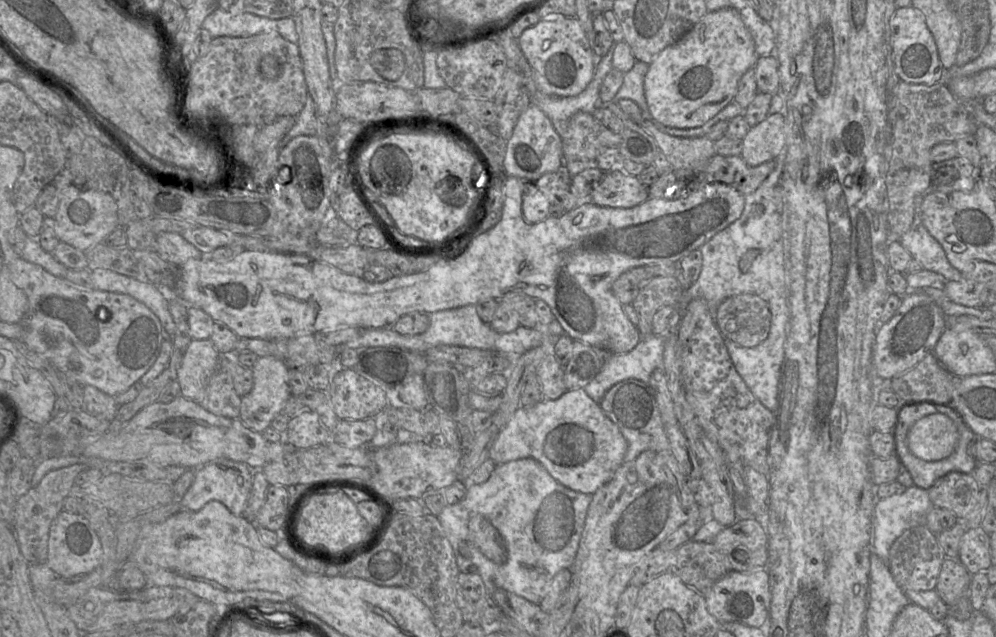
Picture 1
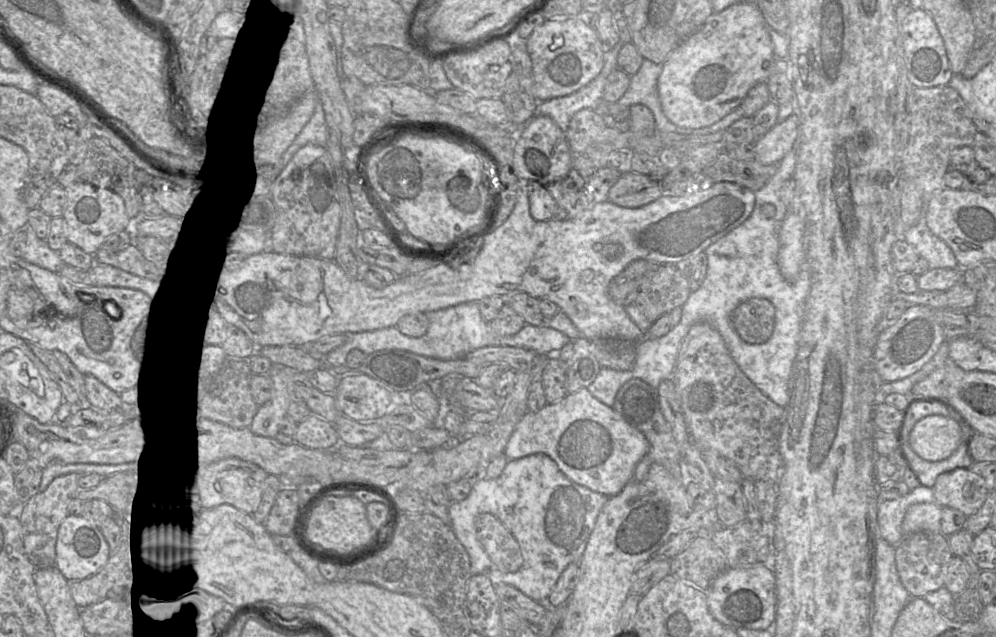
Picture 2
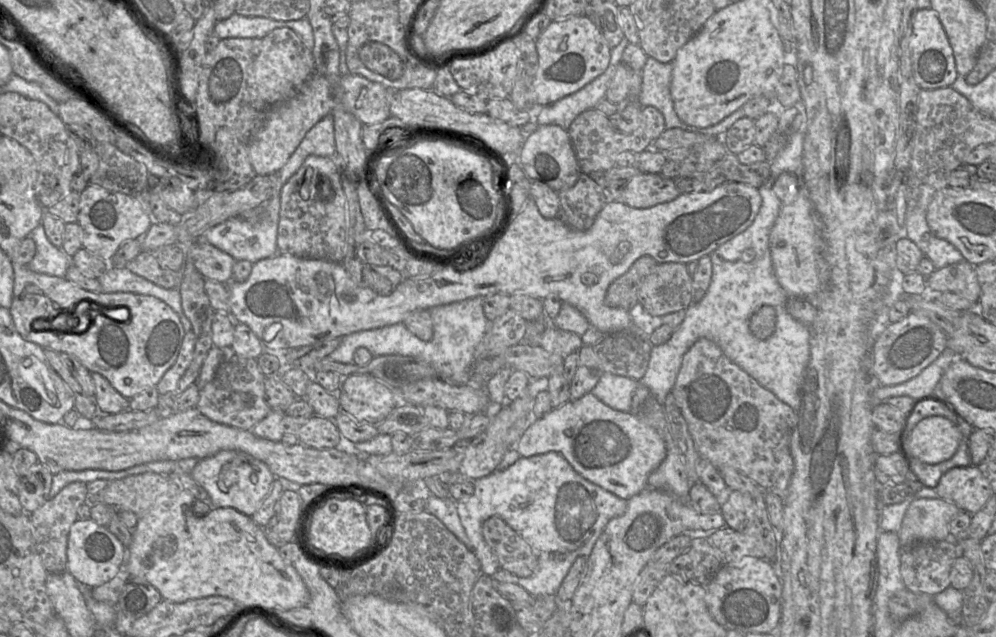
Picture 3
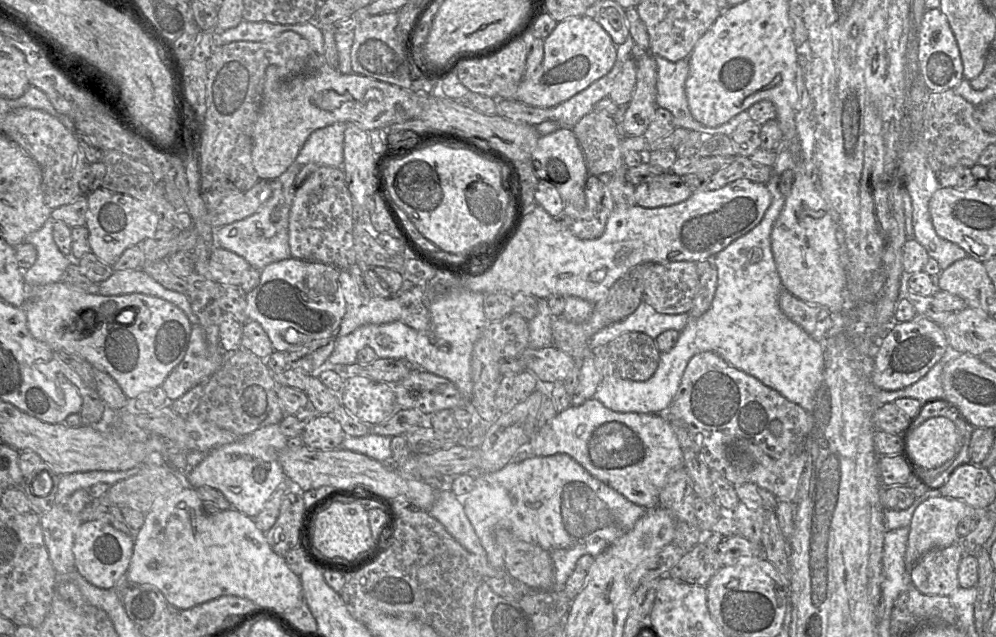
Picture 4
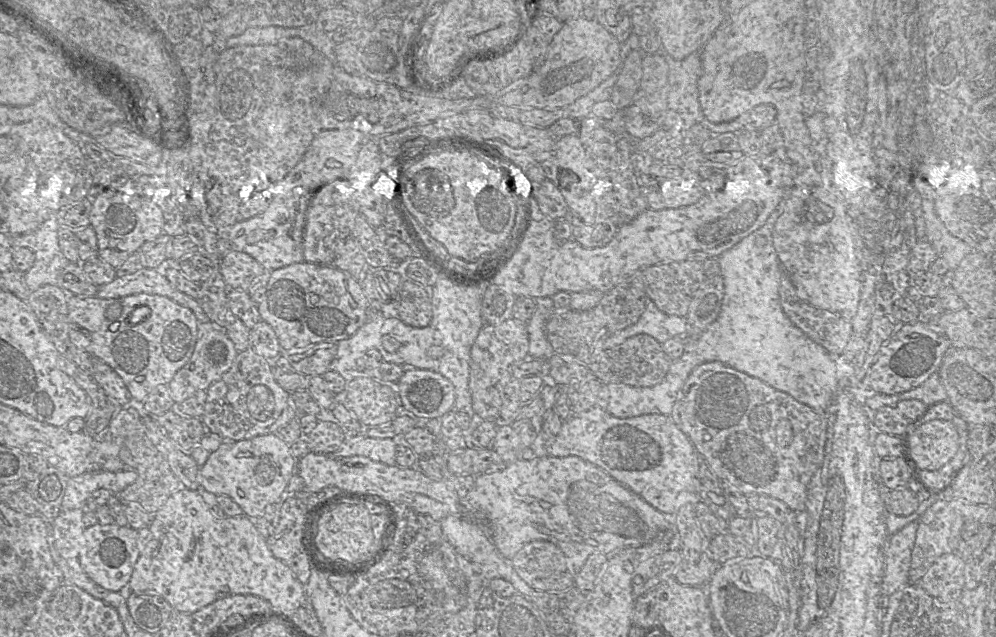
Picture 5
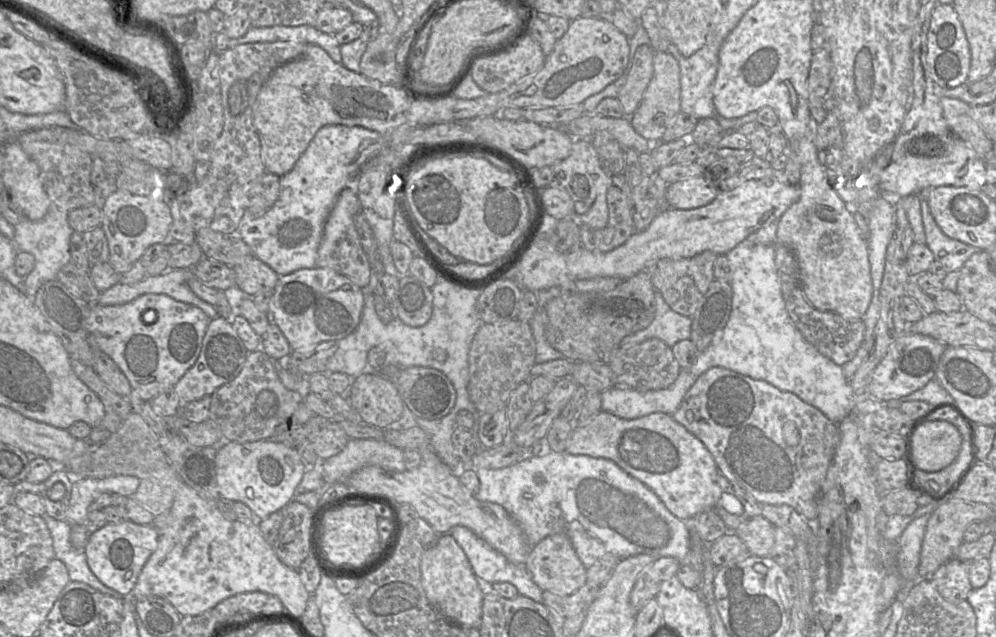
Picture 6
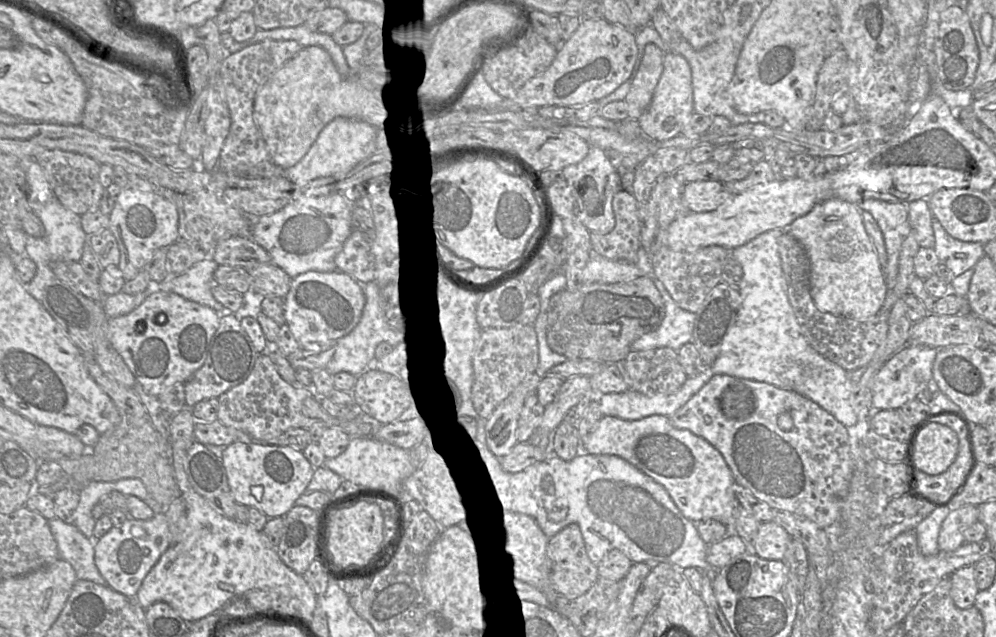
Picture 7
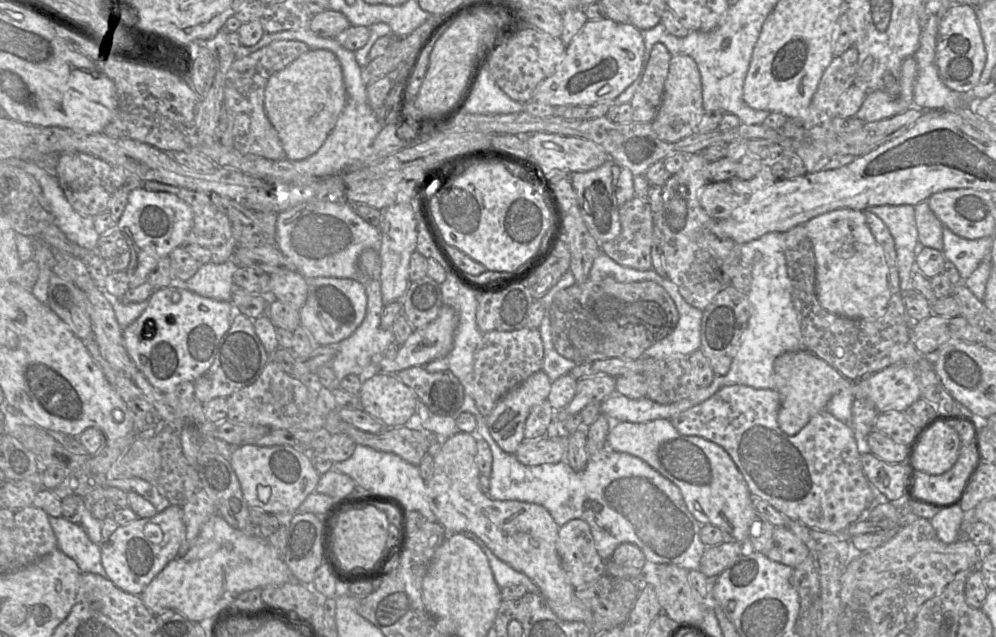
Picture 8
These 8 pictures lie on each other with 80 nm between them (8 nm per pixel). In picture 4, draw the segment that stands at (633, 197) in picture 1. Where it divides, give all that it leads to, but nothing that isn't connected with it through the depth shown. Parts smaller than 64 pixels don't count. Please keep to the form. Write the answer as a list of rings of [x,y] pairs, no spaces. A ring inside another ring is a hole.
[[[666,171],[635,187],[635,205],[645,208],[669,206],[685,201],[693,193],[682,177]]]

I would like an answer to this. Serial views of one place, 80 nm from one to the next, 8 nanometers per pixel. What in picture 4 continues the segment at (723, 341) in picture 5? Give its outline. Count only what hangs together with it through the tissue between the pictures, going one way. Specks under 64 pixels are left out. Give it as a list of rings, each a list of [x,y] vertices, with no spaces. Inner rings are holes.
[[[773,176],[766,183],[772,198],[760,223],[712,258],[717,270],[718,281],[710,308],[698,318],[689,318],[687,325],[679,332],[675,346],[660,354],[658,367],[647,381],[639,382],[616,377],[603,378],[594,398],[606,408],[619,413],[666,415],[690,359],[696,354],[711,351],[730,365],[754,376],[789,401],[812,413],[816,404],[817,391],[823,381],[824,346],[823,343],[816,341],[799,325],[790,320],[779,306],[779,296],[783,288],[771,249],[772,228],[784,205],[784,198],[778,192],[777,180],[778,176]]]

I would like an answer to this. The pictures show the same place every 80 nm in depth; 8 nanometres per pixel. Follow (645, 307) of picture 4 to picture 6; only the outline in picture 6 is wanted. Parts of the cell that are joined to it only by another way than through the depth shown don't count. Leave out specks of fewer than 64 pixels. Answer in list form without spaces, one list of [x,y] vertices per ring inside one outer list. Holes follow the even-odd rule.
[[[655,290],[655,305],[656,311],[652,323],[647,328],[623,338],[620,348],[629,348],[651,338],[657,338],[669,347],[681,340],[690,339],[691,317],[673,311],[657,290]]]

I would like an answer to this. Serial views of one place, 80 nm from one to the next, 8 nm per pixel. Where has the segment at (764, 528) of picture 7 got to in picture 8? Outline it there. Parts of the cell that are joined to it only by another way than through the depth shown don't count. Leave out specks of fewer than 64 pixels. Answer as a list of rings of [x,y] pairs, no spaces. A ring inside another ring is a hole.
[[[775,527],[773,546],[766,556],[772,561],[794,568],[810,557],[810,552],[807,546],[787,527]]]

